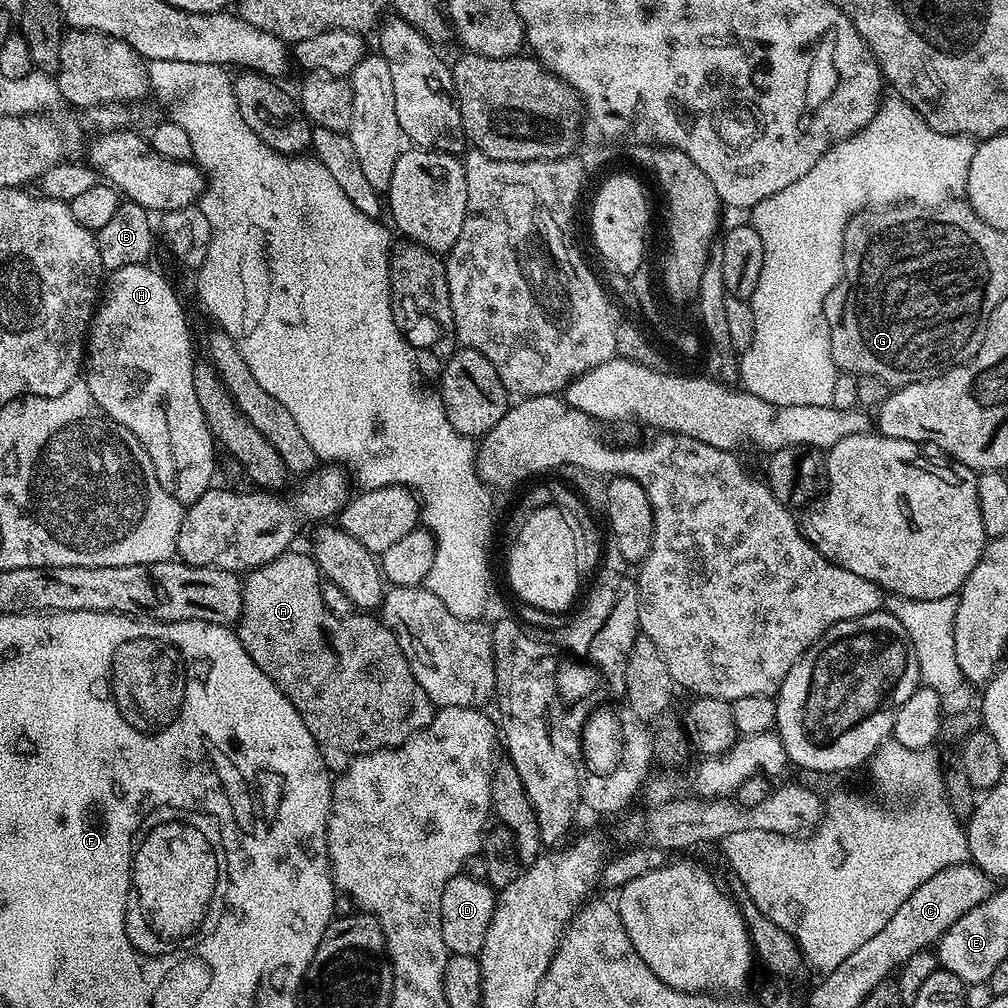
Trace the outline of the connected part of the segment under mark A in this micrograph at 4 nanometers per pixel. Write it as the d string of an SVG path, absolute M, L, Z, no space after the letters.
M296 550L286 551L281 556L274 558L273 561L266 562L260 568L249 571L242 580L244 601L234 631L242 642L246 654L250 654L250 658L254 658L258 670L262 670L262 674L266 674L266 678L270 678L274 682L274 686L278 686L278 690L282 690L282 694L286 694L286 698L290 698L294 710L298 710L302 722L306 722L306 730L310 730L314 742L320 748L320 754L324 758L324 765L328 767L328 771L339 774L349 768L357 756L368 756L371 752L377 752L383 748L399 748L414 733L427 728L432 722L434 705L432 699L426 694L426 690L422 690L422 686L418 686L412 668L402 654L402 646L398 646L398 638L394 638L394 634L384 625L383 620L372 614L353 614L343 618L330 614L330 610L322 598L321 583L320 567L316 564L315 559L309 553L307 556L306 553L296 552Z

